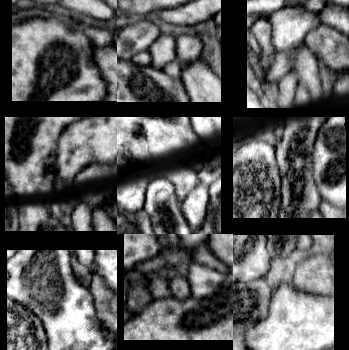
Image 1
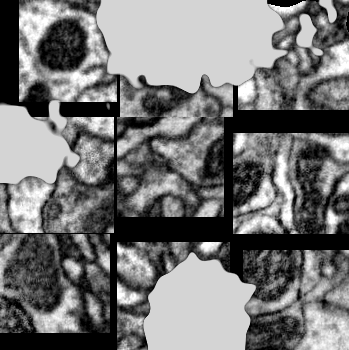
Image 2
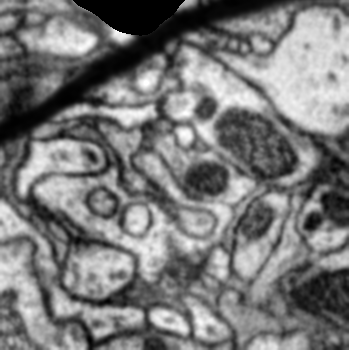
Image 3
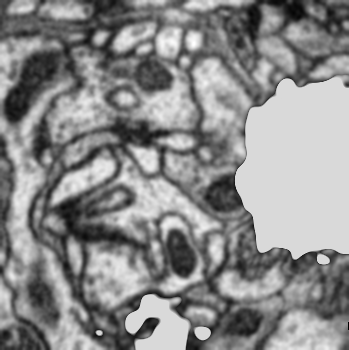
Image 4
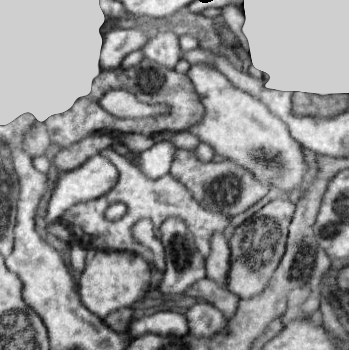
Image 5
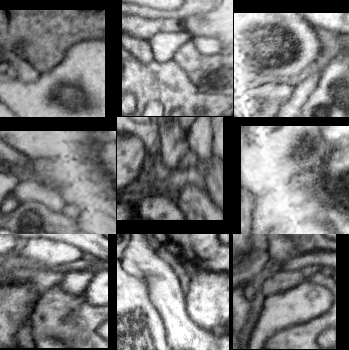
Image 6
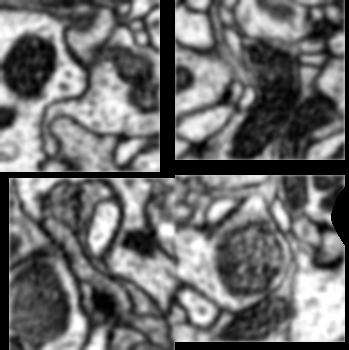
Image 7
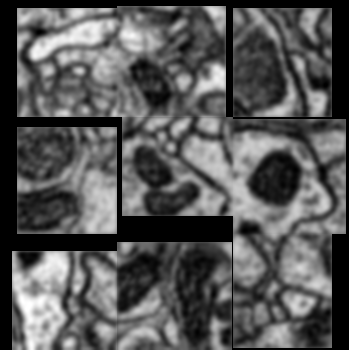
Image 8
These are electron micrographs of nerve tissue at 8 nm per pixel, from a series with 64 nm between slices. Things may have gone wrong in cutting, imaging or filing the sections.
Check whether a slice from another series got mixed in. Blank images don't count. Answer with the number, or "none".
none

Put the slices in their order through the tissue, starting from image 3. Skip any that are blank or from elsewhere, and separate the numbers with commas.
3, 6, 5, 4, 1, 2, 8, 7

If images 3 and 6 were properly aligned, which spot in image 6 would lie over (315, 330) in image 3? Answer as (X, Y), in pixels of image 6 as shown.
(325, 228)

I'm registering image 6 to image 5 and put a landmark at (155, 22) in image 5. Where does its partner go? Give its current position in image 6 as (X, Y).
(36, 158)

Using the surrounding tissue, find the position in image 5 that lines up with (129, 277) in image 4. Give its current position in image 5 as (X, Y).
(131, 280)

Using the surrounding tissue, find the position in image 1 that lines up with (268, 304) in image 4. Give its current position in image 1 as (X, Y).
(251, 289)

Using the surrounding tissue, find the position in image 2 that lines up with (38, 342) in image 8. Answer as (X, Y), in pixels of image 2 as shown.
(24, 208)

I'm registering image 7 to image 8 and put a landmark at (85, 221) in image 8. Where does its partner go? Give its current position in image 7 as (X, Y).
(296, 325)

